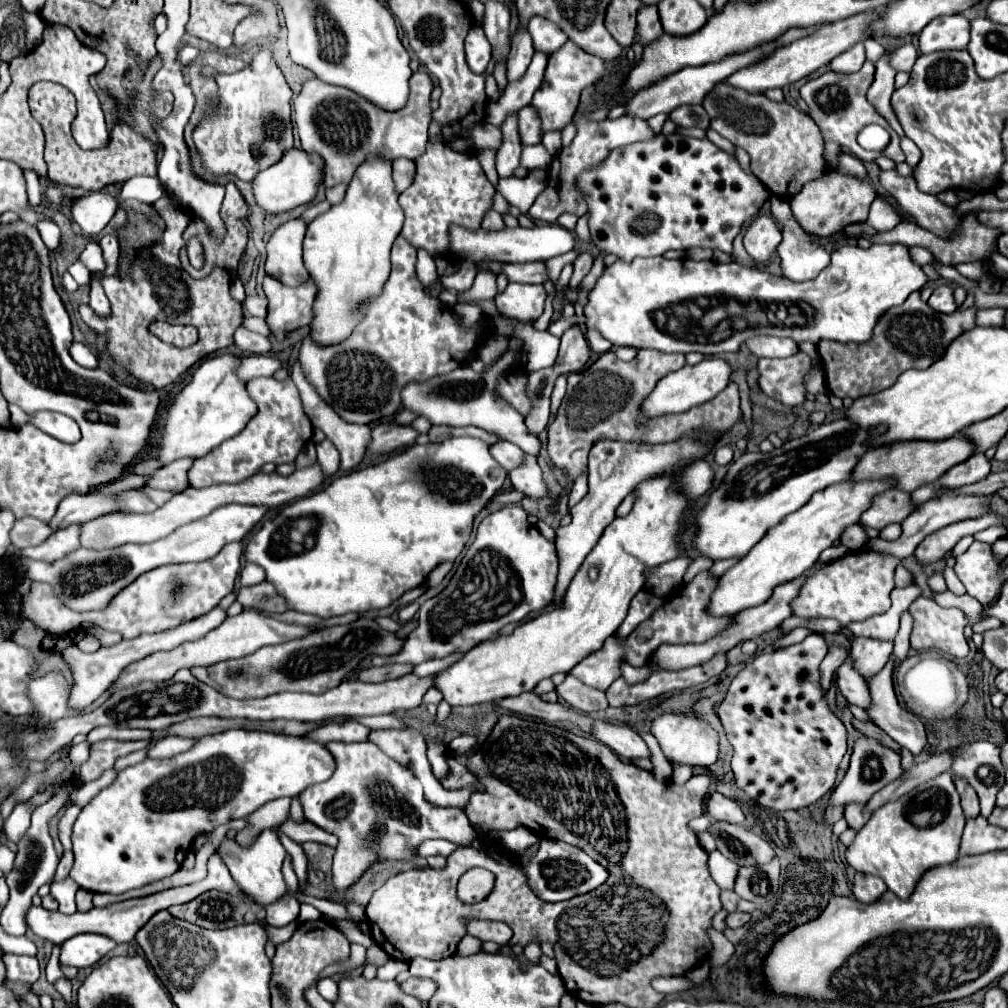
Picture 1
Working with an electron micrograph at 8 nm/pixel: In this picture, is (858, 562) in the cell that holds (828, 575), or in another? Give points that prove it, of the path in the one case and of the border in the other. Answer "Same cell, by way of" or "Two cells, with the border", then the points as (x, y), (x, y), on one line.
Same cell, by way of (844, 566)

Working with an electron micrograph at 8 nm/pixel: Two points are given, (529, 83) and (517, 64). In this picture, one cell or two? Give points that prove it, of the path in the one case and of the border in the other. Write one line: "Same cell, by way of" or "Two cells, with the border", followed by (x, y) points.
Two cells, with the border (508, 82), (520, 80), (525, 75), (525, 72), (527, 72), (532, 57), (534, 56), (534, 53), (536, 51)

